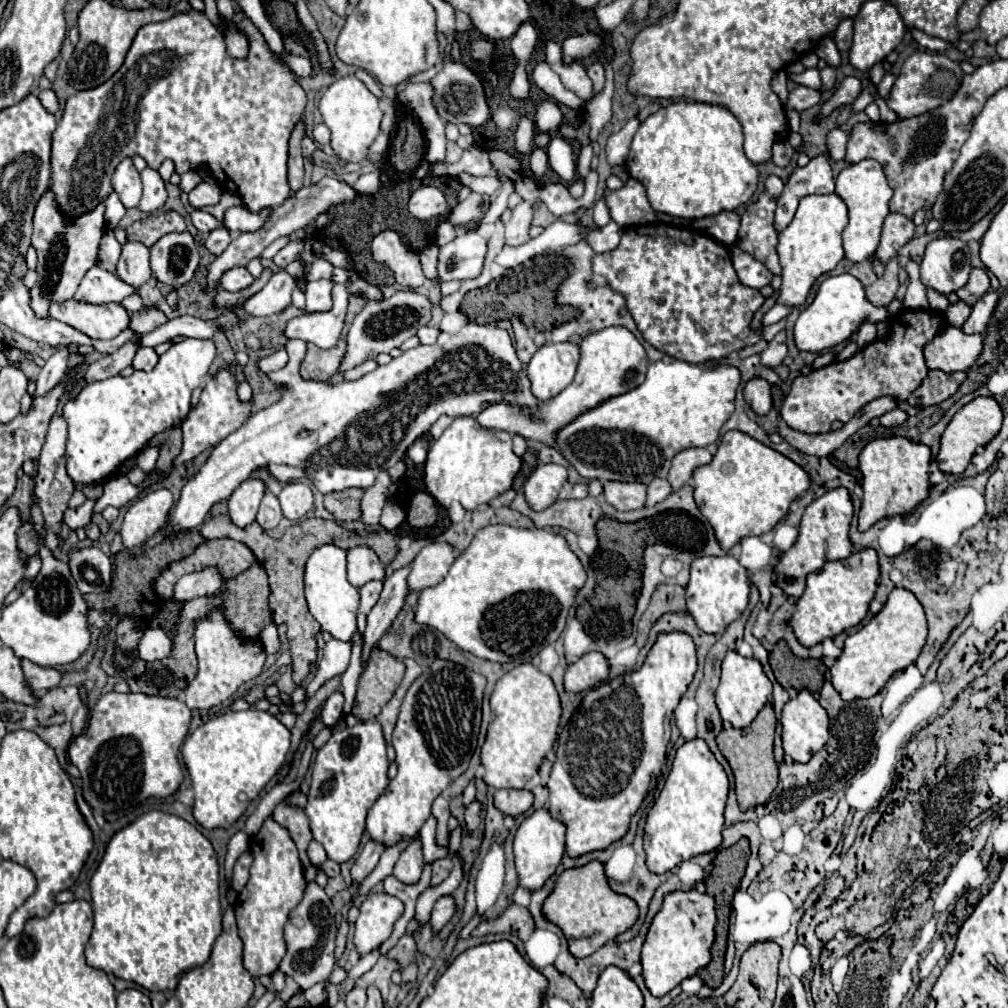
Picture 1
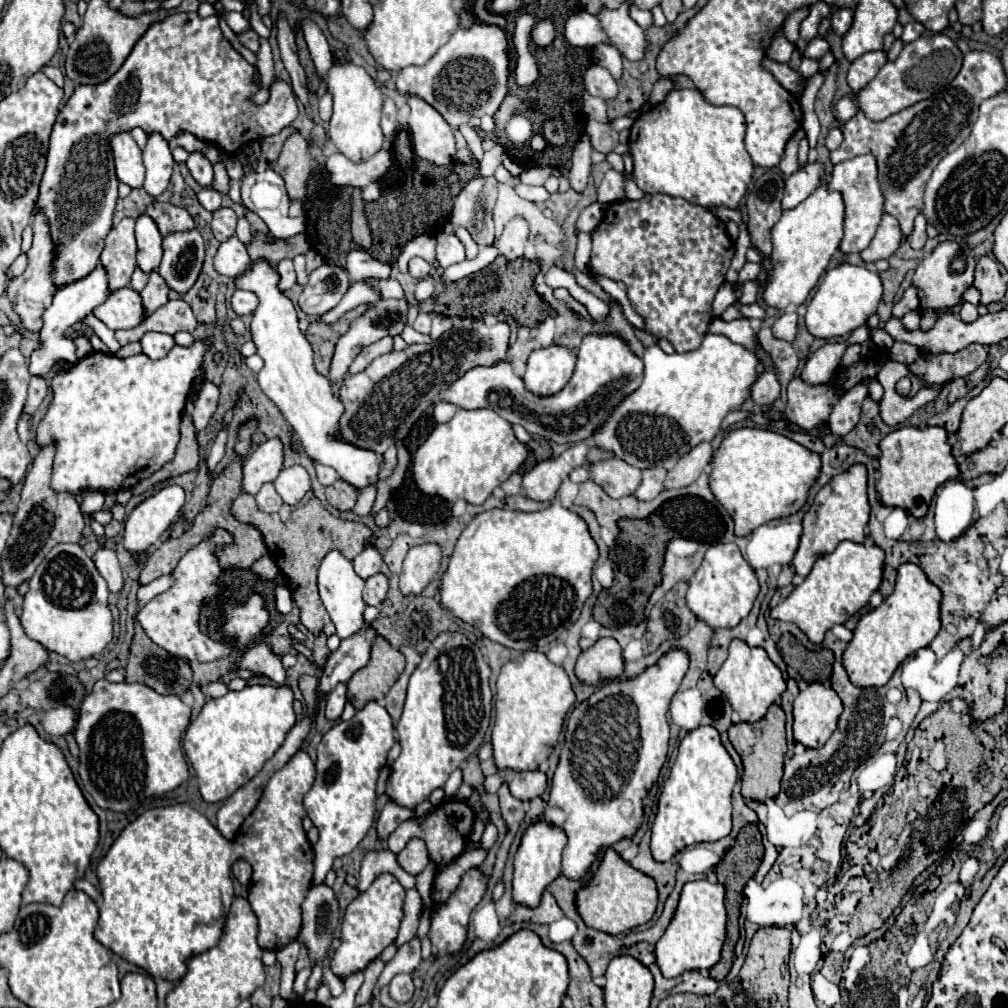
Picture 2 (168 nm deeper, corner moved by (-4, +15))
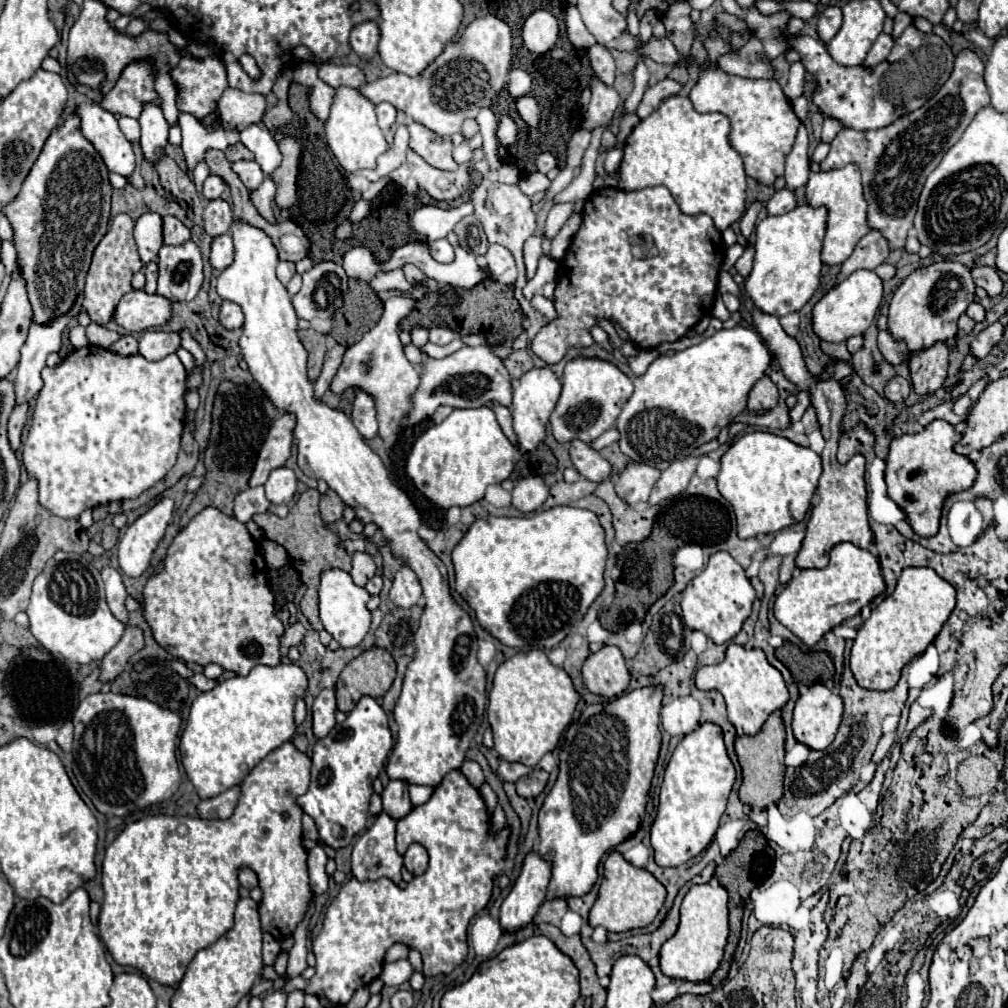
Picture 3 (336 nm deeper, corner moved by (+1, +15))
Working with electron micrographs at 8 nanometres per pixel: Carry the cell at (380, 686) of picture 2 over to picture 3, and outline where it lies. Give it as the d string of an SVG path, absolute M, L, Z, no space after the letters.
M371 647L355 657L335 685L337 709L351 711L363 695L379 699L395 679L395 659L387 649Z

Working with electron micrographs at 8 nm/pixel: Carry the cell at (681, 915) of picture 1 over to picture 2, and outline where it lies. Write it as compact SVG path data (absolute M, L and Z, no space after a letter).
M692 881L684 885L678 909L670 921L666 933L656 943L656 963L664 977L678 977L684 971L710 969L720 961L720 951L726 939L726 909L724 909L724 885L704 881Z

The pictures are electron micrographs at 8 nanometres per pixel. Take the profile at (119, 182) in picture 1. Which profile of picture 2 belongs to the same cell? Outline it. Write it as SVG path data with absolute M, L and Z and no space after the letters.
M116 133L110 137L116 175L122 183L130 187L142 187L144 183L144 165L142 165L142 151L132 139L130 133Z

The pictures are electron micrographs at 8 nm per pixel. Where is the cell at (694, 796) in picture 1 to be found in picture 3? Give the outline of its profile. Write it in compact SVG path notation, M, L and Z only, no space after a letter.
M703 723L679 741L665 769L657 817L651 827L651 847L657 865L675 867L687 863L711 843L733 783L735 767L723 747L723 733L717 725Z

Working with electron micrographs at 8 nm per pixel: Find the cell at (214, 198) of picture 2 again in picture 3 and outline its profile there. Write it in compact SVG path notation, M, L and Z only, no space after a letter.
M209 175L209 177L205 179L205 183L203 183L203 199L205 199L205 201L219 199L221 193L223 193L223 189L225 189L223 179L219 179L219 177L215 177L215 175Z

